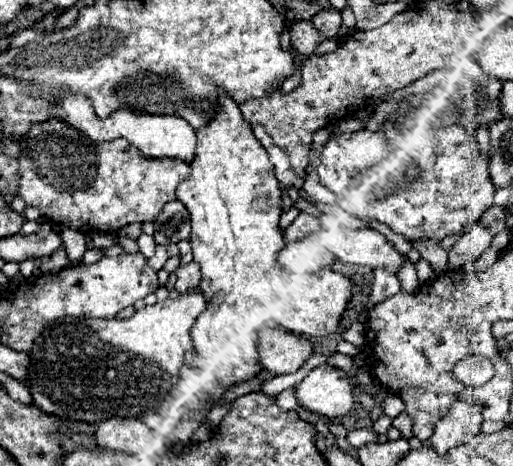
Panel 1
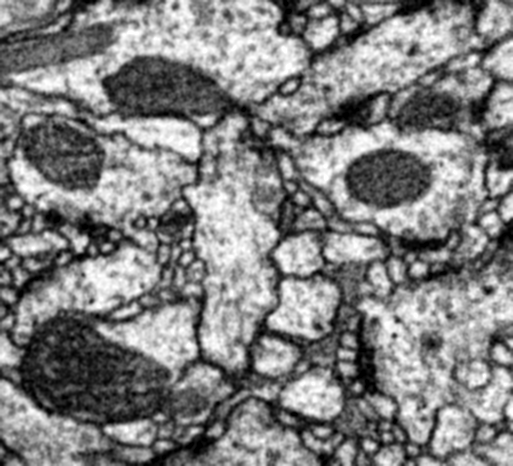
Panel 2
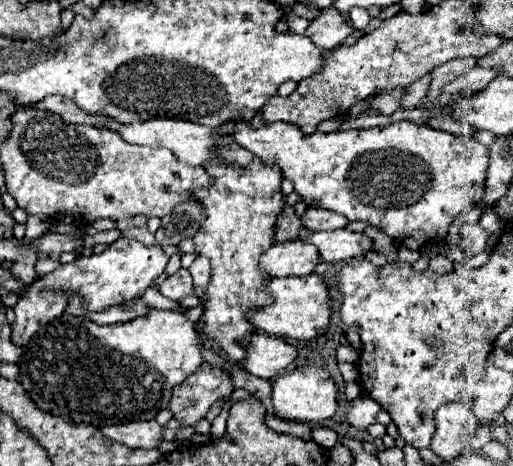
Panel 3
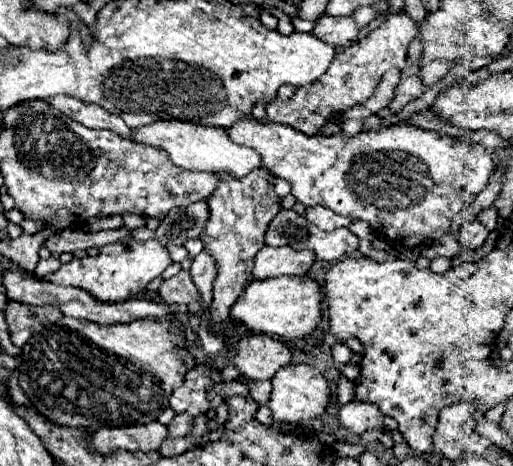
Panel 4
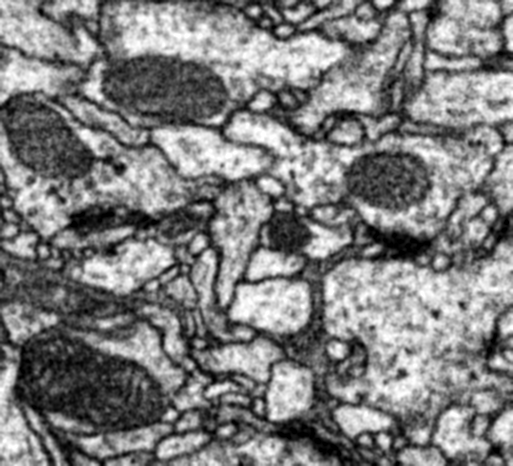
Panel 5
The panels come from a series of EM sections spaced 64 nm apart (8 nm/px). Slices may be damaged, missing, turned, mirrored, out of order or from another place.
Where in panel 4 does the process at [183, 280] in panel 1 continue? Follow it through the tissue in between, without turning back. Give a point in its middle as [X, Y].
[203, 272]

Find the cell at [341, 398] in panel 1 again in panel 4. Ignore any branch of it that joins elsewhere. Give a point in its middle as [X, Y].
[300, 393]

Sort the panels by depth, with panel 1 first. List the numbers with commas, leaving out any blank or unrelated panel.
1, 2, 3, 4, 5

